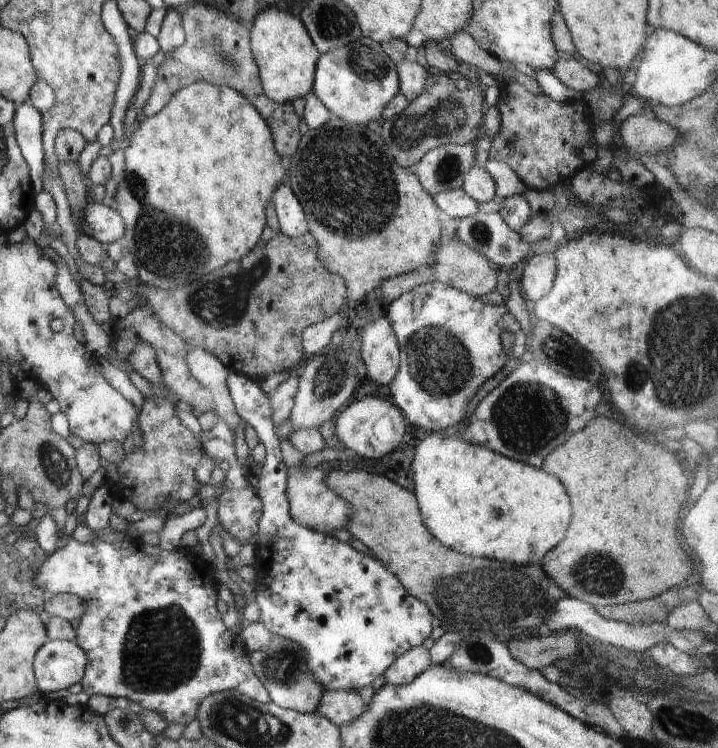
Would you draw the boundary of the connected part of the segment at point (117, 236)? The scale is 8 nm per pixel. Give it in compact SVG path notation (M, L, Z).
M88 198L78 220L77 234L88 235L105 247L112 242L122 242L125 226L116 209Z

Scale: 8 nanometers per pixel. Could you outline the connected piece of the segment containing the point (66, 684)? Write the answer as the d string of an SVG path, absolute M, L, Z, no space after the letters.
M48 640L35 654L33 671L39 693L66 690L82 680L86 651L76 640Z

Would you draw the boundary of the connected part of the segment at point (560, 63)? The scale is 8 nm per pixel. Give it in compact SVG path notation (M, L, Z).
M576 55L558 59L552 71L558 80L576 92L585 94L597 87L598 74L584 66L583 61Z

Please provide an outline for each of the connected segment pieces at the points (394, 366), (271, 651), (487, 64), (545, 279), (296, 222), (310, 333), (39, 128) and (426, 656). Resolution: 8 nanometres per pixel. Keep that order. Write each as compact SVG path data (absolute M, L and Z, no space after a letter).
M383 316L366 324L361 333L361 356L368 376L384 388L394 380L399 369L399 346L390 321Z
M273 635L266 648L250 654L252 670L269 692L272 703L283 709L292 709L301 713L316 712L323 688L315 679L306 658L305 650L298 646L296 641L291 641L280 635Z
M462 29L456 31L450 38L451 51L458 62L472 64L479 70L484 70L488 74L498 76L499 69L503 65L499 59L486 52L475 40L472 35Z
M552 253L534 255L525 266L521 292L525 298L541 299L552 288L556 276L556 261Z
M288 182L282 183L275 190L274 206L281 232L291 239L296 239L308 234L309 224L296 195L286 184Z
M336 313L333 317L308 327L301 337L304 357L312 358L320 354L324 348L331 346L331 338L342 320L340 313Z
M28 101L24 102L17 105L13 125L20 150L29 166L33 191L38 194L43 190L43 167L45 166L42 113Z
M424 645L415 646L396 658L388 670L384 671L385 682L392 686L412 682L432 664L430 651Z

